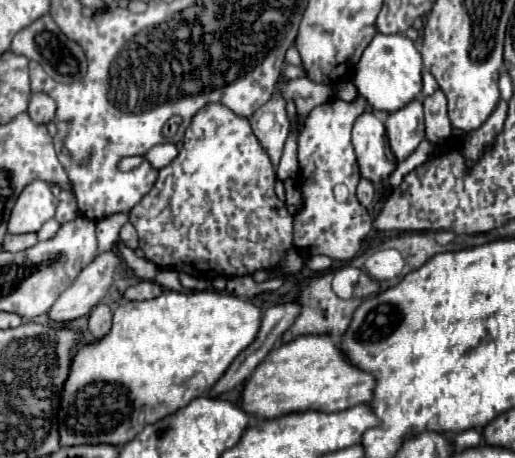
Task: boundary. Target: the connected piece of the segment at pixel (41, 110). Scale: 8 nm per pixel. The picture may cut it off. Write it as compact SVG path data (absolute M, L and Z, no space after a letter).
M32 94L28 114L38 124L50 124L56 116L56 102L48 94Z

